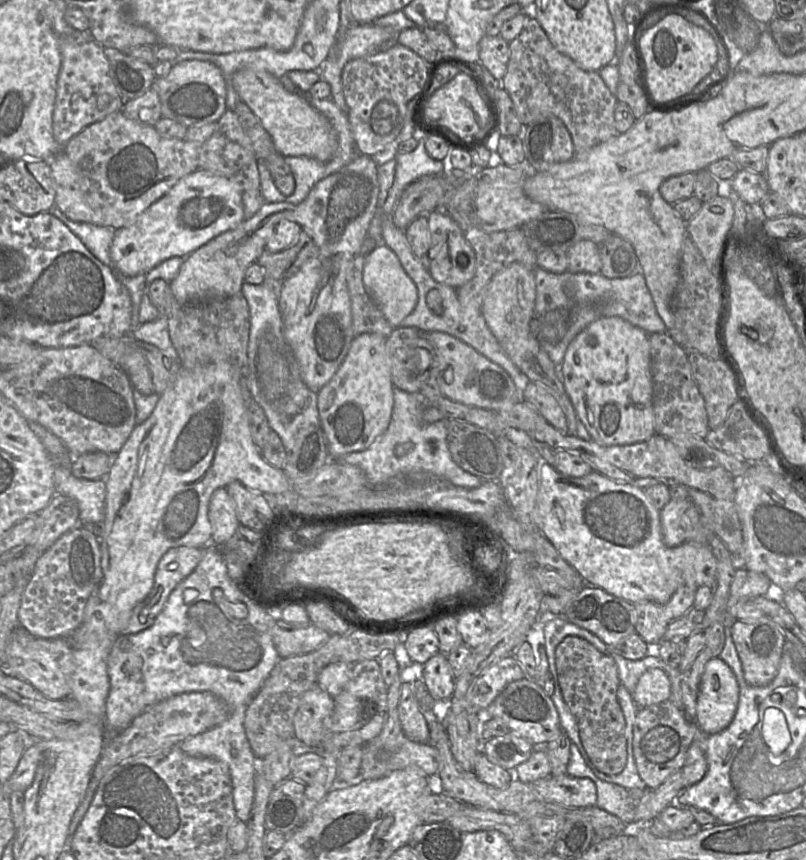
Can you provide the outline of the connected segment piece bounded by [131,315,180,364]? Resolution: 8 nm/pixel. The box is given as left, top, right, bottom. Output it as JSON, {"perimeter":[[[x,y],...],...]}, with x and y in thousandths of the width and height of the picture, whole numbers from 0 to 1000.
{"perimeter":[[[199,366],[191,373],[172,377],[172,379],[164,385],[163,390],[170,397],[197,405],[213,423],[222,423],[223,417],[211,395],[208,376],[205,367]]]}

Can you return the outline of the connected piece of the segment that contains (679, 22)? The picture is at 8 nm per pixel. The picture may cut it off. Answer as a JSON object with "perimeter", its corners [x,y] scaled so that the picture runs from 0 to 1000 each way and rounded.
{"perimeter":[[[833,16],[806,33],[794,47],[804,102],[814,117],[830,117],[862,106],[891,71],[891,43],[846,17]]]}

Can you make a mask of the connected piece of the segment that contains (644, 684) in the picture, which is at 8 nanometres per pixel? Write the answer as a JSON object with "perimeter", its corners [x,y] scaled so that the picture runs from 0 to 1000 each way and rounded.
{"perimeter":[[[804,778],[792,791],[783,806],[785,815],[793,824],[830,813],[833,793],[829,785],[820,778]]]}

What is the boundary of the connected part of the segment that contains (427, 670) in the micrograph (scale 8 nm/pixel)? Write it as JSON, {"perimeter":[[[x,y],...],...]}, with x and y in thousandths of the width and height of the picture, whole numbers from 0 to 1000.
{"perimeter":[[[542,759],[525,772],[524,791],[540,814],[560,813],[566,787],[555,767],[555,762]]]}

